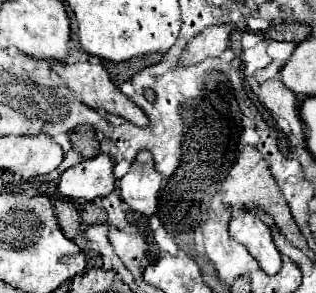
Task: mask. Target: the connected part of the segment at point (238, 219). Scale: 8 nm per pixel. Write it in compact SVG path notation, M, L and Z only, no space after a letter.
M239 212L229 224L231 238L243 244L247 252L257 260L265 274L277 274L281 270L281 254L275 250L269 226L261 220L259 212Z

